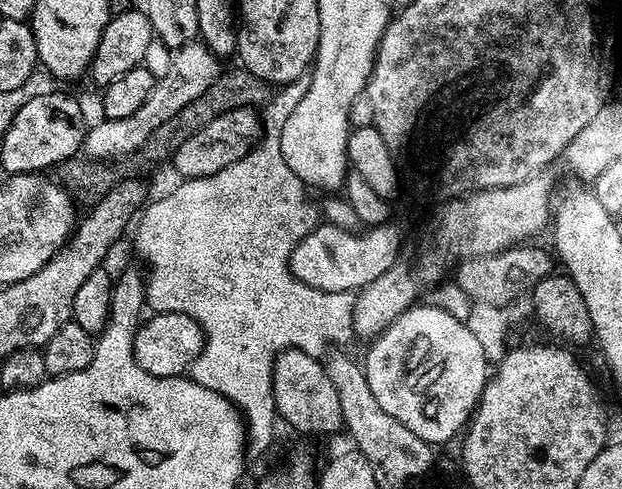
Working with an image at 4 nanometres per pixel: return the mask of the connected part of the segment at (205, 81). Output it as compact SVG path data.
M199 39L189 41L179 49L174 50L171 66L156 80L153 91L149 91L149 99L133 111L131 117L125 119L99 119L95 126L86 130L83 139L82 152L88 158L98 162L106 162L107 157L123 157L126 153L142 150L147 140L161 123L176 115L181 107L188 106L193 99L206 91L221 72L220 58L210 52Z

